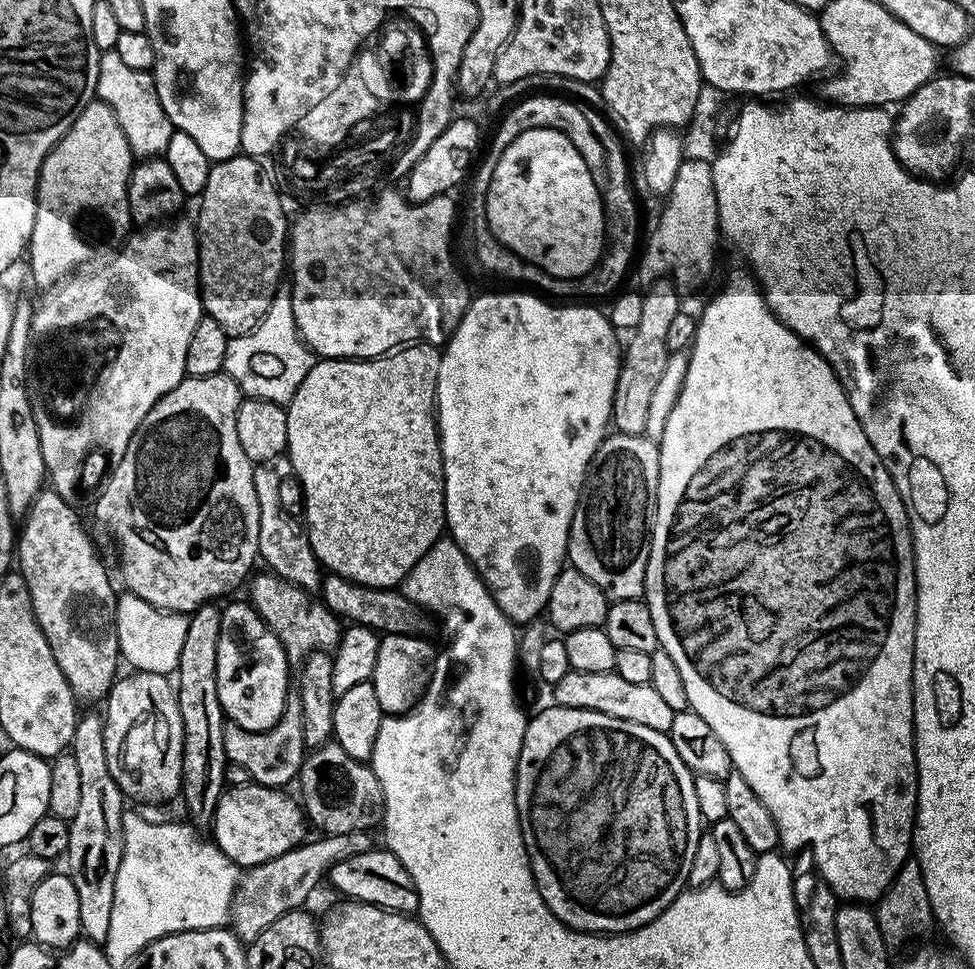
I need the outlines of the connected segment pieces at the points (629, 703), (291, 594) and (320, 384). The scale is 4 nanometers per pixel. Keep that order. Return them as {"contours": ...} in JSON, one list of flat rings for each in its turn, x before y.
{"contours":[[[615,671,606,674,582,674,567,672,557,684,551,685,550,692,557,705,574,710,594,710,602,714,610,714,610,718,622,718,626,722,634,722,638,726,650,726,650,730,666,732,674,722,676,713,666,706,665,700,654,690,651,684,626,682]],[[264,570,261,576,255,576,250,580,250,603,280,639,289,661,303,662,311,652,331,653,338,647,342,631,341,617,335,616,315,595,305,592,297,584,291,584,289,580,283,580,271,570]],[[413,342,407,346,401,347,399,350,393,350,383,356,369,358,366,360,325,360,317,359,311,370,306,374,306,378,302,378,302,386,296,392,296,397,289,400,286,405,288,421,286,422,286,430,288,431,288,450,287,455,292,459,292,470,295,479,300,479,300,484,304,487,304,516,306,521,306,531,308,538,312,542,312,548,316,551,316,558,321,565,329,573,337,576,345,576,347,580,355,580,357,584,365,584,368,588,390,588,395,589,397,586,403,585,404,578,408,571,420,561,422,554,426,554,426,550,430,550,430,546,435,540,441,539,442,533,445,531,444,522,444,459,440,453,440,433,438,431,438,417,436,415,436,383,438,382,438,370,440,369,440,358,442,352,435,344,425,344,423,342]]]}

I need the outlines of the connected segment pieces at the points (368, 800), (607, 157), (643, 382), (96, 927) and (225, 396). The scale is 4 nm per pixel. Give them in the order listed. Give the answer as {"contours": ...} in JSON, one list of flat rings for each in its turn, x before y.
{"contours":[[[335,742,313,748,305,755,298,785,304,795,303,807,307,819,321,833,337,836,351,832,366,832,376,827,384,819,384,795,382,782,374,774,374,770,365,761,350,758,346,750]],[[593,111,590,119,598,142,602,142,603,171,608,172,608,181,605,184,603,181,602,184,602,199,606,213,606,247,600,257,600,263,587,276,583,277,582,284,584,284,585,294,588,296,609,295,608,297,611,297,621,287,619,284,623,282,628,267,631,264,633,267,634,257,638,252,636,239,640,236,640,212,636,209,636,196,632,193,631,182,628,181,628,156,624,153,625,141,622,139,621,133,610,123,609,117,603,111,600,112]],[[671,279,654,280,647,285,648,292,642,295,642,315,638,326,631,329,628,345,622,348,622,359,618,370,618,382,614,386,611,427,622,434,644,435,646,417,650,414,650,402,658,381,662,379,662,370,670,355,666,346,666,333,674,323,674,314,682,310,681,293]],[[88,710,76,721,74,738,70,745,70,754,74,762,78,762,80,772,82,798,78,805,78,814,68,821,70,830,70,846,66,853,68,860,67,875,72,877,74,890,78,890,78,918,80,931,85,941,103,946,106,936,110,934,110,913,114,906,114,882,118,878,118,866,124,853,124,831,122,818,126,811,126,797,120,791,118,782,114,782,114,774,110,774,110,762,106,762,106,742,104,741,104,716,96,710]],[[215,372,212,376,189,376,174,386,167,394,153,406,150,414,142,418,134,438,130,438,130,446,126,446,126,454,122,454,122,462,118,462,111,469,112,477,104,484,100,496,95,497,96,520,116,539,120,547,120,564,124,567,124,588,133,592,138,598,150,602,155,608,163,608,166,612,182,612,191,614,196,609,209,602,219,601,219,596,232,592,240,583,249,579,253,571,252,563,257,563,260,555,260,543,258,542,258,494,254,494,253,463,246,458,242,446,238,442,238,426,236,415,242,399,239,386,234,378,224,372]]]}

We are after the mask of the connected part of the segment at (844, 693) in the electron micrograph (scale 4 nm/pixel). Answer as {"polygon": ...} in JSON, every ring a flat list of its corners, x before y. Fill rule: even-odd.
{"polygon":[[745,274,745,276,736,276,736,277,734,277,734,278,733,278,733,280,732,280,732,281,730,281,730,282,729,282,729,284,728,284,728,289,726,289,726,290,725,290,725,292,720,292,720,293,718,293,718,294,717,294,717,296,716,296,716,297,714,297,714,298,713,298,713,300,712,300,712,301,710,301,710,302,709,302,709,304,708,304,708,305,706,305,706,306,705,306,705,308,704,308,704,313,702,313,702,314,701,314,701,313,699,313,699,316,698,316,698,319,697,319,697,321,696,321,696,336,695,336,695,338,694,338,694,339,693,339,693,340,692,340,692,347,691,347,691,349,690,349,690,351,689,351,689,352,688,352,688,369,687,369,687,370,686,370,686,378,685,378,685,379,684,379,684,385,683,385,683,386,682,386,682,390,681,390,681,391,680,391,680,397,679,397,679,398,678,398,678,402,677,402,677,403,676,403,676,405,675,405,675,406,674,406,674,410,670,410,670,418,666,418,666,430,662,430,662,438,661,438,661,439,660,439,660,440,659,440,659,441,658,441,658,443,659,443,659,446,660,446,660,473,659,473,659,474,658,474,658,486,657,486,657,487,656,487,656,498,655,498,655,501,654,501,654,519,653,519,653,520,652,520,652,521,651,521,651,524,650,524,650,543,649,543,649,545,648,545,648,565,647,565,647,566,646,566,646,578,645,578,645,579,644,579,644,595,643,595,643,599,645,599,645,600,647,600,647,601,648,601,648,605,649,605,649,606,650,606,650,614,651,614,651,615,652,615,652,617,654,617,654,630,658,630,658,642,659,642,659,643,660,643,660,648,661,648,661,649,662,649,662,651,664,651,664,652,665,652,665,653,666,653,666,654,670,654,670,658,674,658,674,666,678,666,678,674,682,674,682,682,683,682,683,683,684,683,684,685,685,685,685,686,686,686,686,698,687,698,687,699,688,699,688,707,689,707,689,709,691,709,691,711,693,711,693,712,697,712,697,714,699,714,699,716,701,716,701,717,702,717,702,718,706,718,706,723,707,723,707,724,708,724,708,725,710,725,710,726,711,726,711,727,712,727,712,729,713,729,713,730,714,730,714,734,718,734,718,738,722,738,722,746,726,746,726,750,727,750,727,751,728,751,728,753,729,753,729,754,730,754,730,758,731,758,731,759,732,759,732,766,733,766,733,769,735,769,735,771,738,771,738,772,740,772,740,773,741,773,741,774,742,774,742,778,746,778,746,782,750,782,750,787,752,787,752,789,754,789,754,794,758,794,758,798,762,798,762,802,766,802,766,810,770,810,770,814,771,814,771,815,772,815,772,817,773,817,773,818,774,818,774,822,775,822,775,823,776,823,776,825,777,825,777,826,778,826,778,834,779,834,779,835,780,835,780,848,781,848,781,849,784,849,784,850,786,850,786,848,789,848,789,850,790,850,790,851,792,851,792,854,796,854,796,853,799,853,799,852,800,852,800,851,801,851,801,850,808,850,808,847,812,847,812,849,810,849,810,852,811,852,811,855,812,855,812,856,813,856,813,857,814,857,814,859,815,859,815,862,816,862,816,866,817,866,817,869,818,869,818,871,819,871,819,873,820,873,820,875,821,875,821,877,822,877,822,880,823,880,823,883,825,883,825,884,827,884,827,885,828,885,828,887,829,887,829,888,831,888,831,889,832,889,832,891,833,891,833,892,835,892,835,893,836,893,836,895,837,895,837,897,839,897,839,899,840,899,840,900,841,900,841,901,844,901,844,902,875,902,875,901,877,901,877,900,879,900,879,899,880,899,880,897,881,897,881,896,883,896,883,894,884,894,884,892,885,892,885,891,886,891,886,890,887,890,887,888,888,888,888,887,890,887,890,885,891,885,891,884,892,884,892,879,894,879,894,878,895,878,895,877,896,877,896,871,898,871,898,870,899,870,899,868,900,868,900,867,901,867,901,866,902,866,902,865,903,865,903,864,904,864,904,862,905,862,905,860,907,860,907,859,909,859,909,856,910,856,910,849,911,849,911,848,912,848,912,847,913,847,913,844,914,844,914,829,915,829,915,826,916,826,916,745,915,745,915,743,914,743,914,725,913,725,913,722,912,722,912,663,913,663,913,662,914,662,914,638,915,638,915,637,916,637,916,565,915,565,915,563,914,563,914,557,913,557,913,555,912,555,912,538,911,538,911,535,910,535,910,529,909,529,909,526,908,526,908,511,907,511,907,510,906,510,906,506,905,506,905,505,904,505,904,503,903,503,903,502,902,502,902,498,901,498,901,497,900,497,900,495,899,495,899,494,898,494,898,490,897,490,897,489,896,489,896,487,895,487,895,486,894,486,894,482,893,482,893,481,892,481,892,479,891,479,891,478,890,478,890,474,889,474,889,473,888,473,888,471,887,471,887,470,886,470,886,466,885,466,885,465,884,465,884,463,883,463,883,462,882,462,882,458,878,458,878,454,877,454,877,453,876,453,876,451,875,451,875,450,874,450,874,446,870,446,870,438,866,438,866,434,865,434,865,433,864,433,864,431,863,431,863,430,862,430,862,426,861,426,861,425,860,425,860,423,859,423,859,422,858,422,858,418,857,418,857,417,856,417,856,415,855,415,855,414,854,414,854,410,853,410,853,409,852,409,852,407,851,407,851,406,850,406,850,402,849,402,849,401,848,401,848,396,847,396,847,394,845,394,845,392,844,392,844,388,843,388,843,387,842,387,842,386,841,386,841,385,840,385,840,379,838,379,838,377,837,377,837,376,836,376,836,375,835,375,835,374,834,374,834,370,833,370,833,369,832,369,832,368,831,368,831,366,829,366,829,365,828,365,828,363,827,363,827,362,826,362,826,358,825,358,825,357,824,357,824,356,821,356,821,355,820,355,820,353,819,353,819,352,817,352,817,351,816,351,816,349,815,349,815,348,813,348,813,347,812,347,812,345,811,345,811,344,809,344,809,343,808,343,808,341,806,341,806,340,803,340,803,339,802,339,802,337,801,337,801,336,800,336,800,335,799,335,799,334,797,334,797,332,791,332,791,331,790,331,790,329,789,329,789,328,787,328,787,326,786,326,786,325,784,325,784,324,783,324,783,322,782,322,782,321,781,321,781,320,779,320,779,318,778,318,778,317,776,317,776,316,775,316,775,314,773,314,773,312,771,312,771,311,770,311,770,310,769,310,769,308,768,308,768,304,767,304,767,303,766,303,766,301,764,301,764,293,763,293,763,292,761,292,761,291,759,291,759,290,757,290,757,289,756,289,756,288,755,288,755,287,754,287,754,280,753,280,753,277,752,277,752,276,751,276,751,275,748,275,748,274]]}

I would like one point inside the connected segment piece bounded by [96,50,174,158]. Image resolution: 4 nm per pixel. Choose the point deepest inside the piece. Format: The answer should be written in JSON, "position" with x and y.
{"position":[132,94]}

